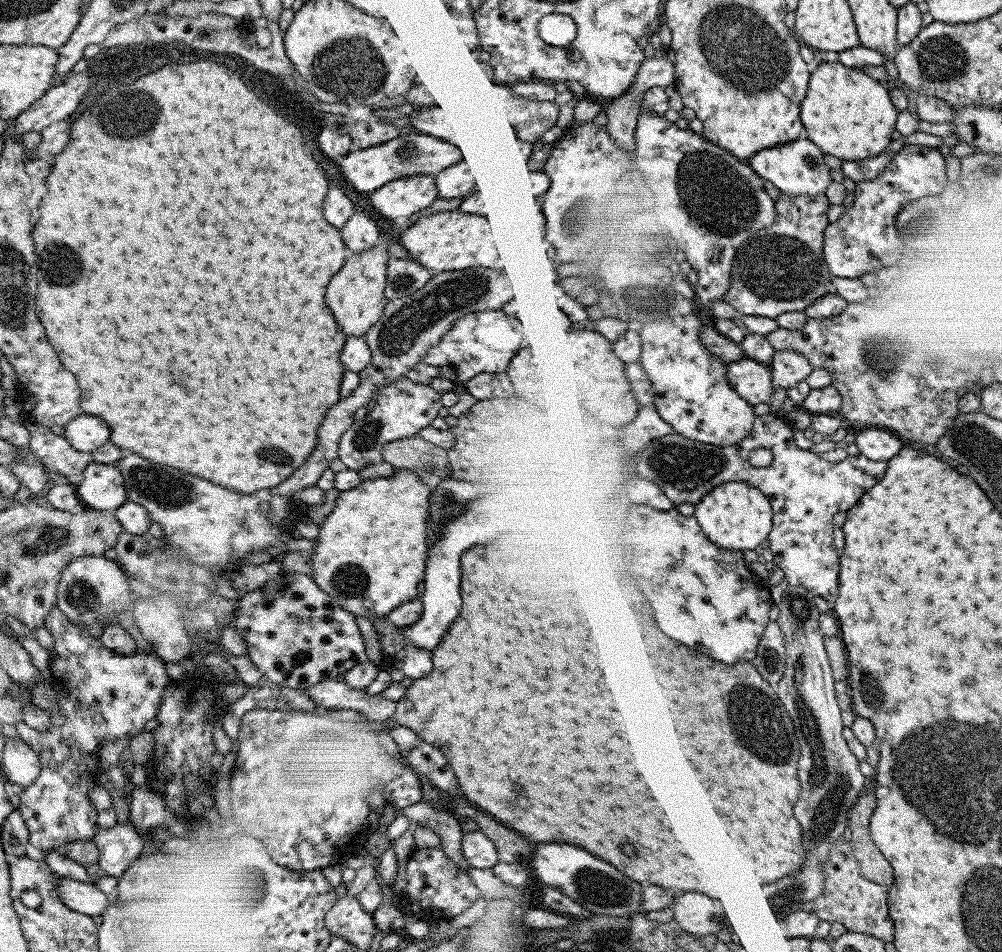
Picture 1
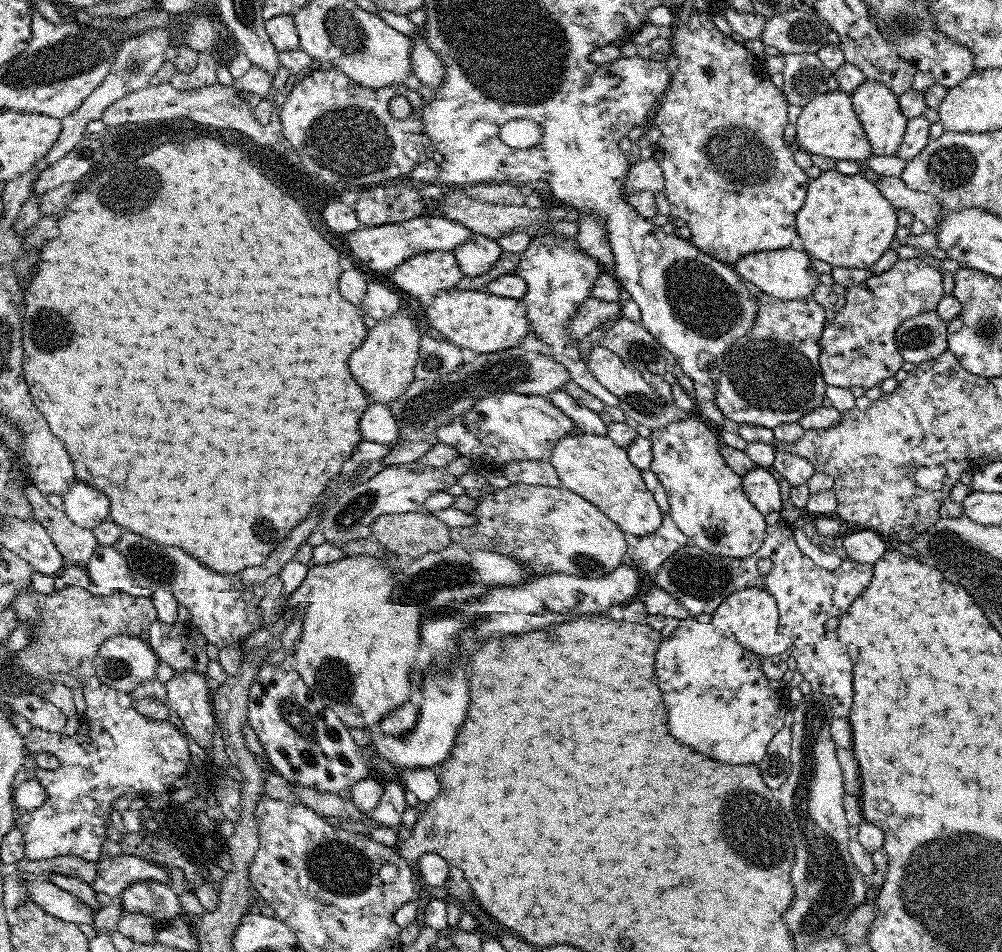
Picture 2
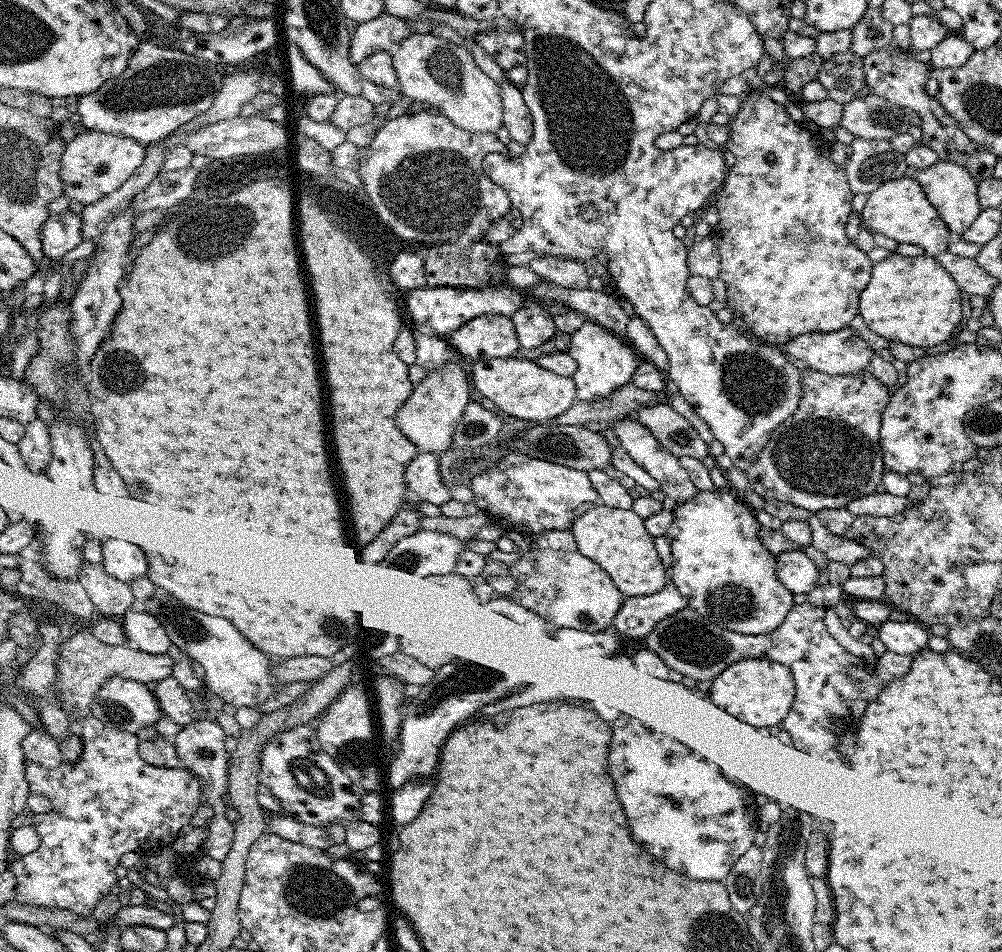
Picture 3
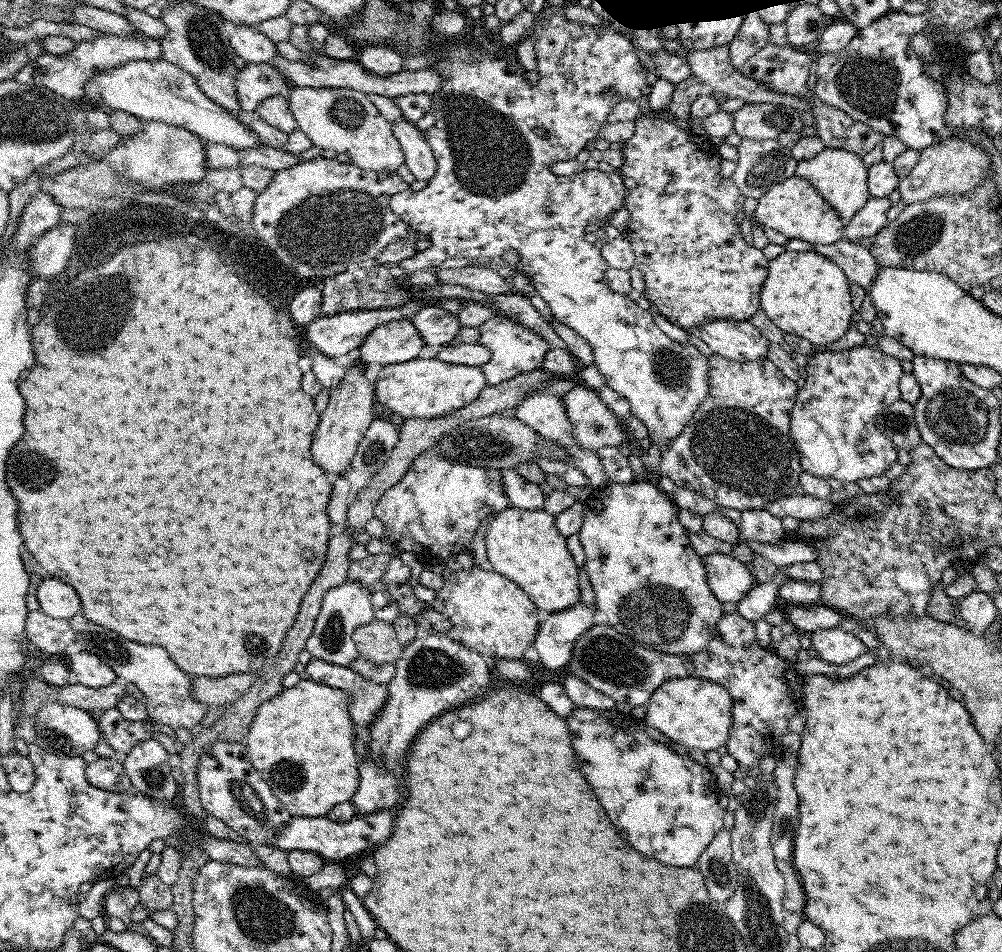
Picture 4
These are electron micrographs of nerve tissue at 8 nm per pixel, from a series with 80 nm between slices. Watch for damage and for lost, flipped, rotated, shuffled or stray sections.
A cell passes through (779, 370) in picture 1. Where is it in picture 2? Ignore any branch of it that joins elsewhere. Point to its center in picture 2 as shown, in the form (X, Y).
(795, 471)

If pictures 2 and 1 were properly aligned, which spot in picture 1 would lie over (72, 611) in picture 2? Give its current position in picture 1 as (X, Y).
(30, 525)

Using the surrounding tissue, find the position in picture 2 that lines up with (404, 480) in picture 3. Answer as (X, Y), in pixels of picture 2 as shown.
(362, 424)

